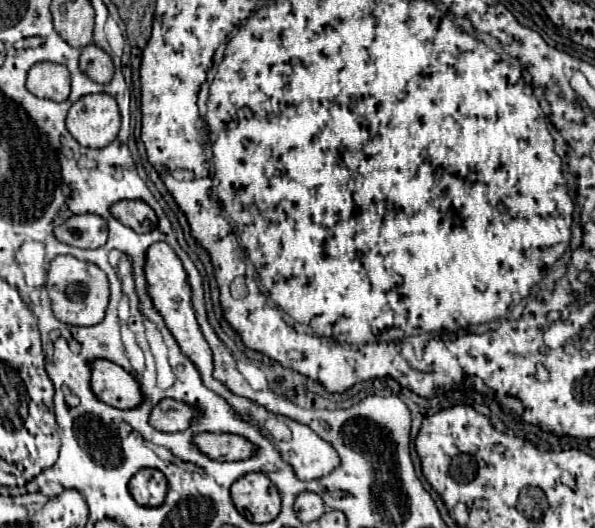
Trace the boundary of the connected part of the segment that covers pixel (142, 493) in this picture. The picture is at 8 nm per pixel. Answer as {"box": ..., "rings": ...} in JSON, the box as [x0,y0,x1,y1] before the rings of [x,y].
{"box":[129,469,167,507],"rings":[[[141,469],[129,481],[129,491],[139,505],[159,507],[167,495],[167,479],[159,469]]]}

